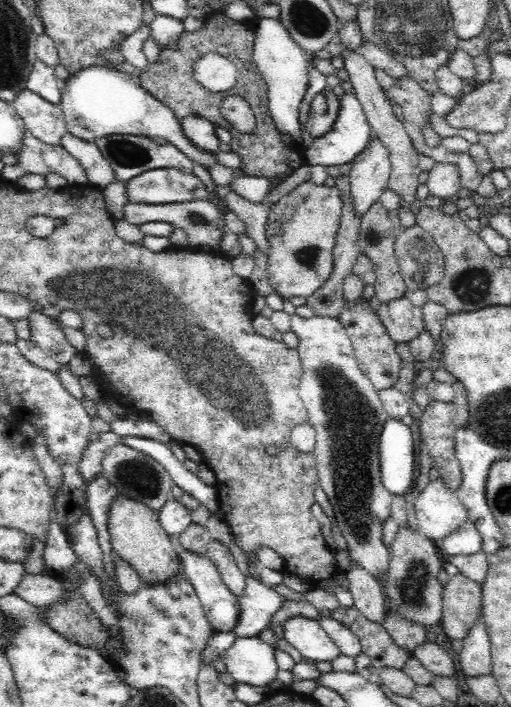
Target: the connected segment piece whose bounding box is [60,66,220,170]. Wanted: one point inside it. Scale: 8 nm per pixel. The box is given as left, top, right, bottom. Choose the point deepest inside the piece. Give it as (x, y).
(97, 101)

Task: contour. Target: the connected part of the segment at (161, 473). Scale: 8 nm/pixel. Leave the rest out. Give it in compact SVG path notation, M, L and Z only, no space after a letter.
M123 443L110 446L109 451L106 458L103 458L101 472L115 486L117 494L123 494L123 496L141 502L156 513L167 500L173 498L172 489L176 484L162 467L162 464L159 464L154 458Z

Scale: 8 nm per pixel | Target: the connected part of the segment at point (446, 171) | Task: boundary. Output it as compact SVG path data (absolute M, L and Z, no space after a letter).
M436 162L429 170L426 183L432 196L455 197L462 187L459 166L451 162Z

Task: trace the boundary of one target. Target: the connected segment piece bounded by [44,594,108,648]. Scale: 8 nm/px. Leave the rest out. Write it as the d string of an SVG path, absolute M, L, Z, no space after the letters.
M78 594L66 604L52 606L44 612L49 626L65 640L85 648L102 648L108 632L100 626L98 617L94 614Z

